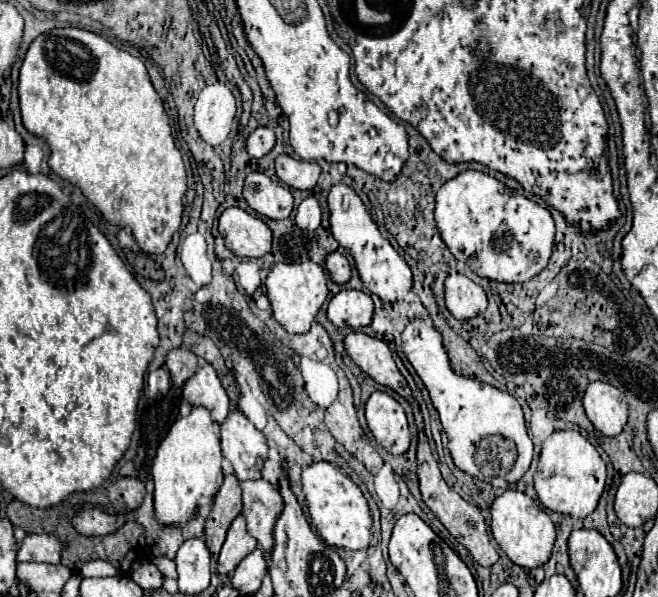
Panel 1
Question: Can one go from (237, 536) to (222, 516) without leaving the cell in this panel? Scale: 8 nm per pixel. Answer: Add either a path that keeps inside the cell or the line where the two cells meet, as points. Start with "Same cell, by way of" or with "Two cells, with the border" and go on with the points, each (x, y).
Two cells, with the border (218, 573), (217, 560), (219, 560), (221, 548), (226, 540), (226, 533), (229, 531), (233, 520), (242, 513)

